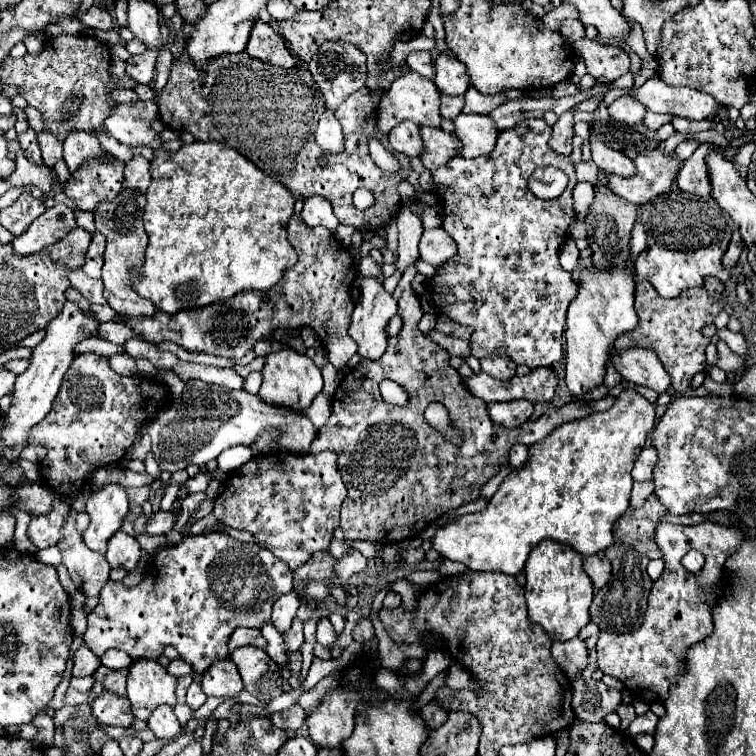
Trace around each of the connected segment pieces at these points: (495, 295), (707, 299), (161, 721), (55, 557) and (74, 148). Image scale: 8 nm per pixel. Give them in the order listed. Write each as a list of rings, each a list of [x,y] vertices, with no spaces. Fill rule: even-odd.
[[[523,119],[513,129],[499,133],[493,153],[475,159],[449,161],[433,171],[431,193],[443,207],[443,229],[455,241],[457,255],[437,269],[437,273],[429,279],[429,289],[441,315],[473,329],[469,345],[471,355],[477,359],[499,353],[511,357],[517,365],[537,369],[551,367],[563,357],[561,339],[565,331],[565,315],[579,289],[571,273],[561,269],[559,249],[565,243],[569,223],[575,217],[571,191],[577,179],[571,155],[559,155],[549,147],[551,133],[553,127],[549,127],[543,119]],[[541,165],[553,165],[569,177],[569,185],[561,197],[541,200],[528,189],[529,175]]]
[[[639,279],[635,289],[635,311],[639,315],[639,327],[629,335],[621,335],[621,339],[617,339],[617,343],[613,345],[613,351],[617,353],[631,347],[647,347],[655,351],[665,371],[671,375],[673,389],[677,393],[685,393],[693,375],[705,369],[705,347],[711,343],[711,339],[703,335],[703,329],[713,323],[713,319],[725,309],[725,305],[725,289],[721,293],[709,295],[703,287],[699,287],[685,291],[681,299],[663,299],[649,281]]]
[[[159,705],[159,707],[151,713],[147,725],[149,725],[149,729],[155,733],[157,739],[175,737],[175,735],[179,733],[179,729],[181,729],[181,725],[179,725],[179,721],[177,721],[177,717],[175,717],[175,713],[173,713],[173,707],[169,707],[169,705]]]
[[[57,547],[41,549],[41,551],[37,551],[35,557],[37,557],[39,561],[43,561],[43,563],[49,563],[49,565],[63,565],[63,561],[61,561],[61,551],[59,551]]]
[[[69,131],[63,141],[63,157],[69,171],[77,171],[83,161],[91,157],[99,157],[105,151],[101,149],[97,137],[89,131]]]

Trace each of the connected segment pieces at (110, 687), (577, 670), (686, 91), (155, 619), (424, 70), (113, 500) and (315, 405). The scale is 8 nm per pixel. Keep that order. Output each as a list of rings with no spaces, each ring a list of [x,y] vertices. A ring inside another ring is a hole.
[[[99,667],[95,673],[93,673],[93,679],[95,681],[101,681],[103,683],[103,689],[105,691],[111,691],[119,697],[125,697],[125,691],[123,691],[123,679],[127,679],[127,669],[119,671],[119,669],[109,669],[109,667]]]
[[[575,637],[571,641],[553,641],[551,655],[553,661],[569,675],[569,679],[583,675],[583,671],[587,669],[589,653],[581,637]]]
[[[659,77],[647,79],[641,87],[631,87],[631,97],[641,101],[651,113],[669,113],[697,121],[713,117],[721,107],[703,91],[691,87],[673,87]]]
[[[206,530],[201,535],[193,535],[193,537],[185,537],[183,543],[179,545],[165,545],[161,551],[157,551],[149,565],[147,565],[147,571],[145,571],[145,577],[139,585],[127,589],[121,581],[107,581],[105,583],[105,589],[101,591],[99,595],[98,605],[89,613],[89,623],[87,623],[87,631],[83,635],[85,643],[93,649],[93,653],[97,655],[103,655],[107,649],[121,649],[125,651],[131,659],[141,659],[141,657],[147,657],[147,659],[159,659],[159,655],[163,653],[163,649],[167,645],[173,645],[177,651],[179,651],[179,657],[185,659],[187,663],[191,663],[193,671],[195,673],[203,673],[213,661],[217,659],[225,659],[229,657],[229,649],[227,649],[227,641],[229,641],[229,635],[233,633],[233,627],[261,627],[265,621],[271,619],[271,607],[273,603],[279,599],[279,595],[283,595],[285,591],[293,589],[293,571],[281,561],[277,559],[269,549],[261,549],[259,545],[255,543],[243,543],[243,541],[237,541],[235,537],[231,537],[229,533],[219,533],[219,531]]]
[[[413,51],[413,53],[409,53],[407,65],[409,65],[413,71],[417,71],[419,75],[427,77],[427,79],[433,79],[433,77],[435,77],[433,67],[431,67],[431,53],[429,53],[429,51]]]
[[[107,483],[87,499],[87,513],[91,523],[83,533],[83,541],[93,551],[105,553],[107,539],[121,527],[123,517],[129,511],[125,487],[119,483]]]
[[[319,393],[319,395],[315,397],[315,401],[311,403],[311,407],[307,409],[307,417],[309,417],[309,419],[311,419],[311,423],[319,429],[319,427],[323,427],[323,425],[327,423],[329,415],[331,415],[329,397],[327,397],[327,395],[323,395],[323,393]]]

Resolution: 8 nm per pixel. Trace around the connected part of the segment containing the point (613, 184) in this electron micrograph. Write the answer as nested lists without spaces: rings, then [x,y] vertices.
[[[655,147],[635,157],[637,173],[633,177],[625,179],[617,175],[609,175],[607,187],[617,197],[635,205],[643,205],[653,197],[667,193],[675,185],[679,163],[681,161],[675,155],[675,151],[667,155],[663,147]]]

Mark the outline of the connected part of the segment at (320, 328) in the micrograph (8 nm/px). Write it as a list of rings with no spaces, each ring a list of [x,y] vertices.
[[[291,217],[287,235],[289,235],[287,237],[289,243],[297,251],[299,261],[295,263],[295,267],[285,271],[283,279],[275,287],[271,287],[267,291],[241,291],[239,295],[235,295],[227,301],[219,301],[219,303],[203,307],[203,309],[187,309],[187,311],[171,313],[171,315],[165,311],[155,311],[155,315],[151,315],[151,317],[117,315],[115,321],[129,325],[145,341],[151,341],[151,343],[173,341],[173,343],[185,347],[187,351],[203,351],[203,353],[211,353],[211,355],[219,355],[219,357],[227,357],[227,359],[243,357],[247,351],[253,349],[255,341],[269,337],[271,331],[275,331],[275,329],[299,329],[303,325],[309,325],[315,329],[315,333],[323,341],[323,345],[329,353],[329,363],[333,363],[335,369],[341,369],[357,351],[357,343],[353,343],[353,339],[349,335],[349,319],[353,313],[353,303],[351,303],[349,291],[351,291],[351,283],[357,275],[353,257],[335,239],[335,235],[331,231],[327,231],[325,227],[309,227],[309,225],[305,225],[305,221],[301,217]]]

